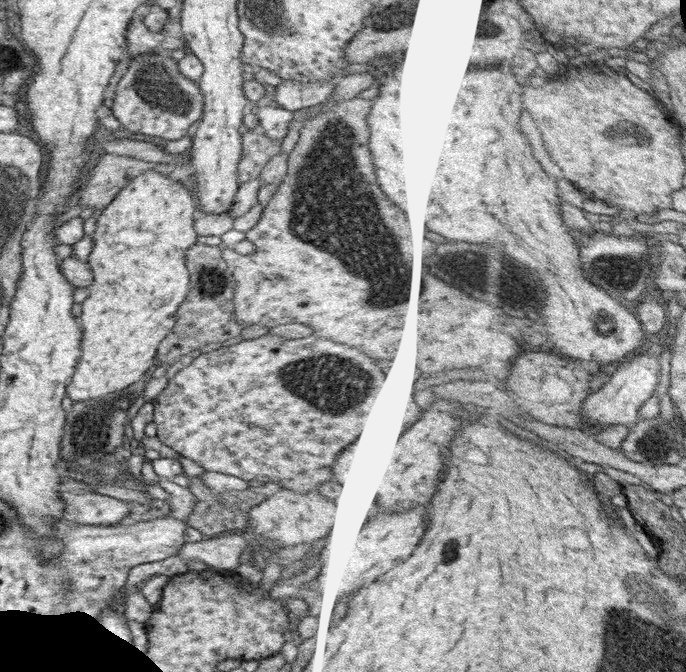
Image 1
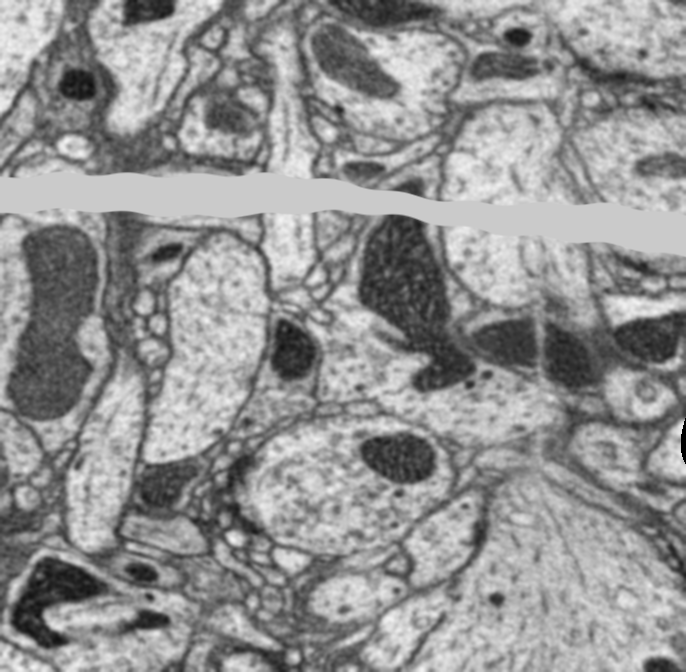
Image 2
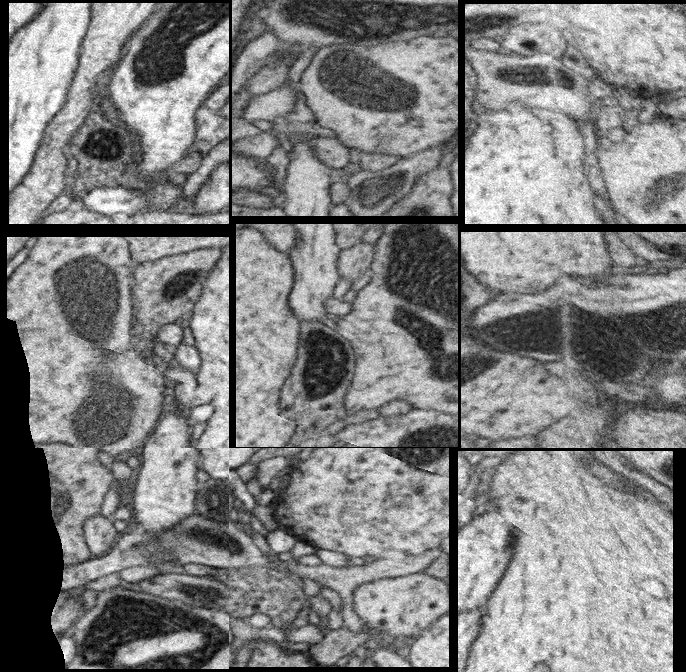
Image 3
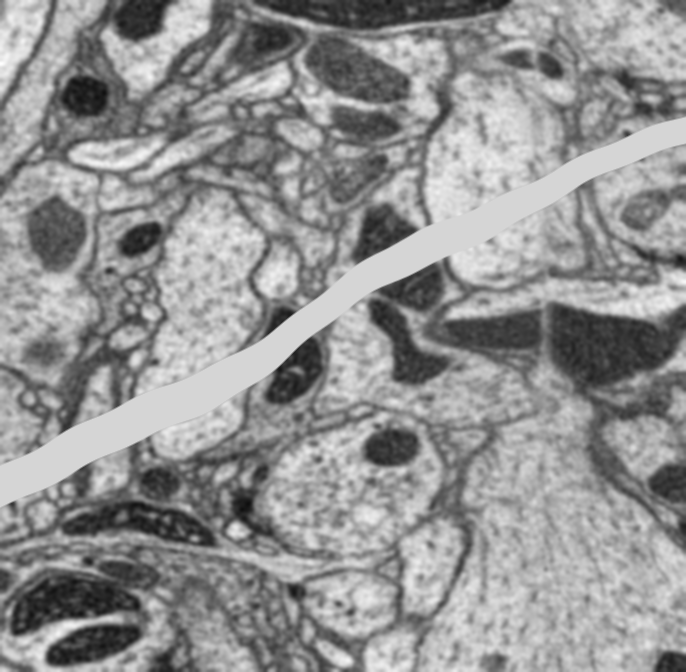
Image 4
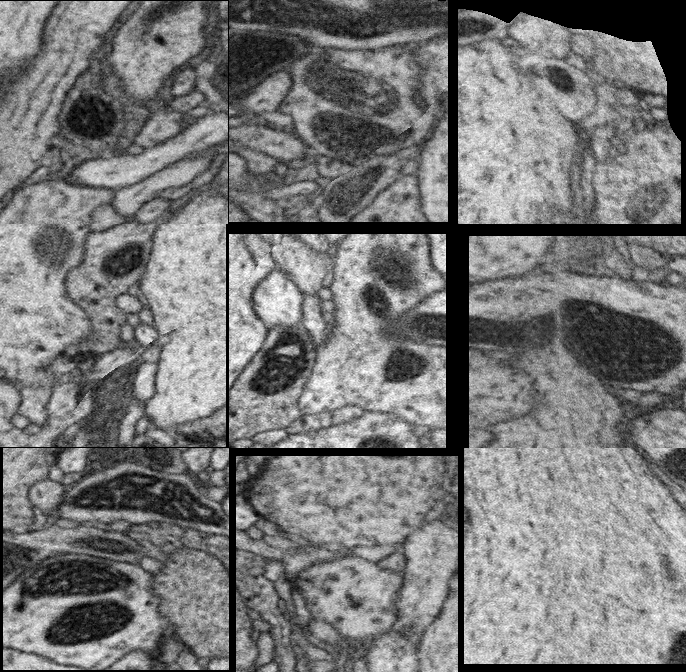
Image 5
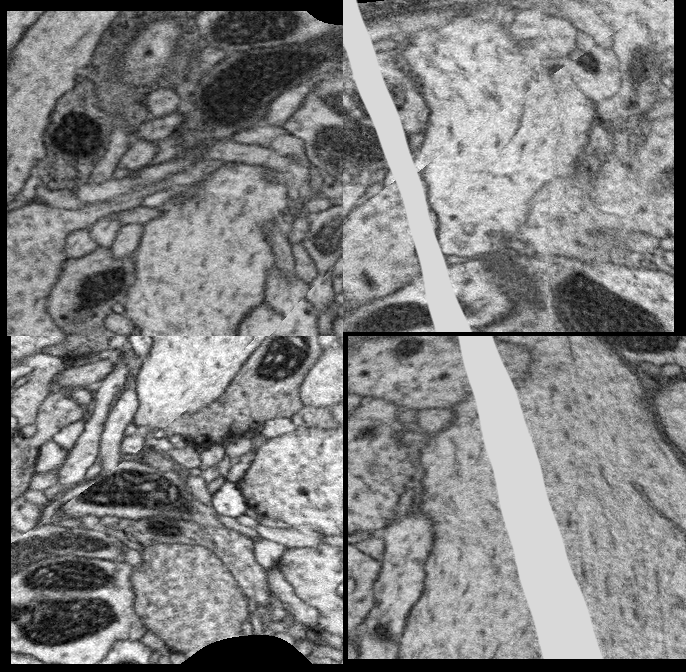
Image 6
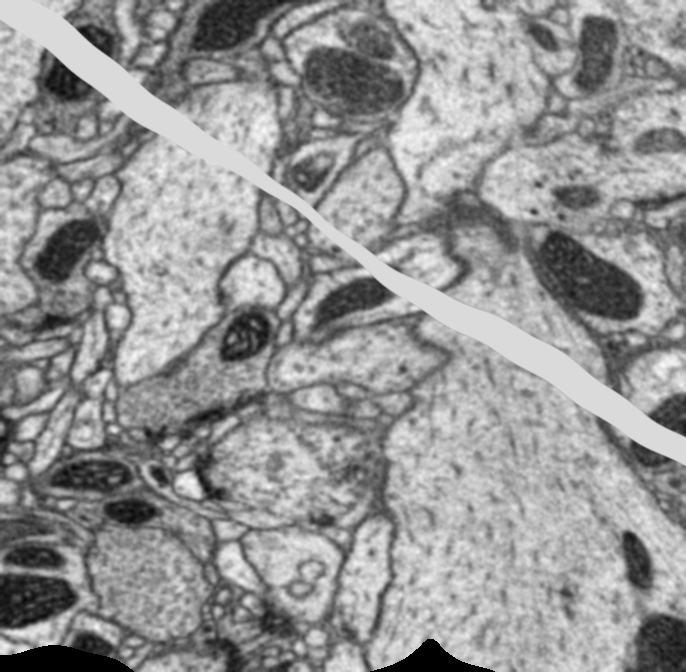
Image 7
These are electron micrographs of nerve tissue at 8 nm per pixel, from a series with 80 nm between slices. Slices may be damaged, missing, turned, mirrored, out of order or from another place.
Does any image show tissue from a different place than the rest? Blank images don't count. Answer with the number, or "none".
none

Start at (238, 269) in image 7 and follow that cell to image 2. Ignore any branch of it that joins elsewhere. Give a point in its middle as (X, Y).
(287, 245)

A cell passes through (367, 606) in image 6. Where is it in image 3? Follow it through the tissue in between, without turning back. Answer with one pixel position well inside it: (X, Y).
(402, 607)

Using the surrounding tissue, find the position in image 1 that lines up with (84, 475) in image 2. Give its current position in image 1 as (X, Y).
(11, 403)

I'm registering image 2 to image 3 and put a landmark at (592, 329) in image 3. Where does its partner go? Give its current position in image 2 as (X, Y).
(566, 343)

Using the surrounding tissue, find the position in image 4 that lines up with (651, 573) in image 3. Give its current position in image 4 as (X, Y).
(629, 583)

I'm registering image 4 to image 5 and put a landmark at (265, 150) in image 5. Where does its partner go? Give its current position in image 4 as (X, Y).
(277, 137)

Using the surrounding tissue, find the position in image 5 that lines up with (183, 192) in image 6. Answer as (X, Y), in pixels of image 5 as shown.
(192, 175)

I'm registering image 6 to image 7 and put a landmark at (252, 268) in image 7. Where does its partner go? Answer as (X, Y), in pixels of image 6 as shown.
(264, 330)

